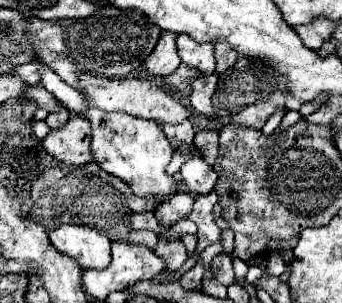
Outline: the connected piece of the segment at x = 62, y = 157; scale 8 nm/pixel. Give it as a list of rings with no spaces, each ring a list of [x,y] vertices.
[[[71,115],[65,127],[49,131],[43,141],[47,153],[67,165],[85,165],[93,161],[91,155],[91,123],[81,115]]]

